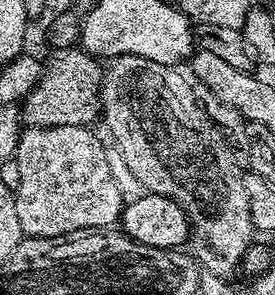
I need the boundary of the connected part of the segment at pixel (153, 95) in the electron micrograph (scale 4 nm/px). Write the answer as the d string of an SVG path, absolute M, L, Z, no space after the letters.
M121 55L114 58L106 66L103 74L103 90L99 96L101 102L101 117L105 122L107 120L107 129L111 132L111 137L115 140L114 148L121 155L121 159L125 163L125 167L129 167L129 171L133 171L133 175L137 179L137 183L146 192L156 193L157 195L165 195L169 199L173 199L173 203L177 203L187 212L187 221L191 225L191 235L189 238L189 249L193 254L200 270L212 273L218 277L234 278L234 273L240 272L243 256L246 255L248 249L253 244L251 236L257 233L253 219L249 215L249 199L245 199L245 187L241 176L241 169L235 166L236 158L230 149L220 141L215 130L207 121L207 116L203 110L199 108L192 82L187 82L185 78L179 74L180 70L173 65L162 65L161 63L153 63L153 59L141 59L137 55Z

